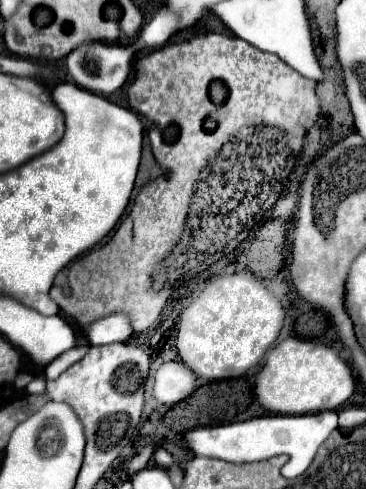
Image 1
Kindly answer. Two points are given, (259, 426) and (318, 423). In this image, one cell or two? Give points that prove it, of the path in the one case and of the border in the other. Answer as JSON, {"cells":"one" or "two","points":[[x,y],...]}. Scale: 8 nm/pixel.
{"cells":"one","points":[[289,425]]}

